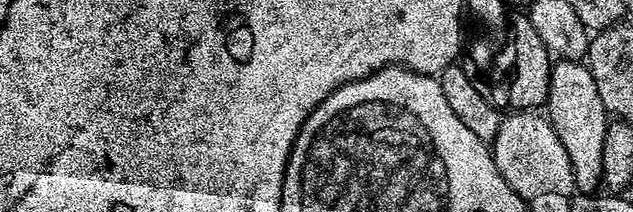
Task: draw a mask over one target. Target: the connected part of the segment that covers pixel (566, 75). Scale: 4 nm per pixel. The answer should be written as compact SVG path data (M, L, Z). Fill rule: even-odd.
M561 58L553 62L546 118L551 123L554 133L558 133L558 141L562 141L566 157L570 157L570 165L576 178L576 191L595 192L604 178L602 141L605 140L610 116L602 105L602 97L598 97L598 85L594 85L592 71L583 62Z

